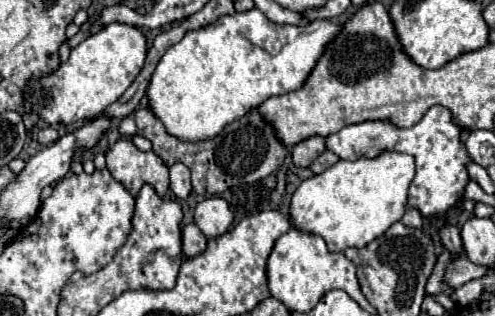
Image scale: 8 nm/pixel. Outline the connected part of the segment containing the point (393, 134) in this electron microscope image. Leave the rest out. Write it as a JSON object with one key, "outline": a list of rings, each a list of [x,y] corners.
{"outline":[[[431,106],[423,114],[423,118],[409,128],[399,128],[389,120],[369,120],[343,126],[339,132],[327,136],[327,148],[335,152],[341,160],[377,158],[385,150],[411,154],[415,158],[417,174],[413,184],[409,186],[407,208],[417,208],[423,220],[429,220],[429,216],[439,216],[453,208],[463,198],[465,186],[469,182],[467,164],[471,162],[471,158],[465,144],[461,142],[461,132],[463,130],[459,124],[453,122],[453,114],[449,108]]]}

